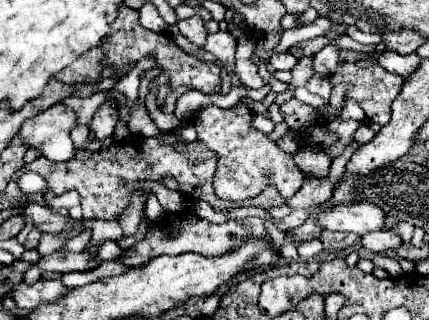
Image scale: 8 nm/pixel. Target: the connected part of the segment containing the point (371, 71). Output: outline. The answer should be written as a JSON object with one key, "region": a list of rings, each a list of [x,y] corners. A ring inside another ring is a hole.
{"region":[[[340,51],[340,63],[336,67],[336,73],[330,75],[332,87],[340,85],[340,83],[348,83],[350,89],[346,91],[346,99],[354,99],[368,115],[370,121],[378,123],[378,125],[386,125],[390,121],[390,105],[394,101],[394,97],[398,95],[398,89],[402,87],[404,79],[398,77],[396,73],[390,73],[382,67],[378,67],[378,57],[382,53],[374,51],[374,53],[358,53],[358,51]],[[360,61],[368,61],[368,67],[360,67]]]}

